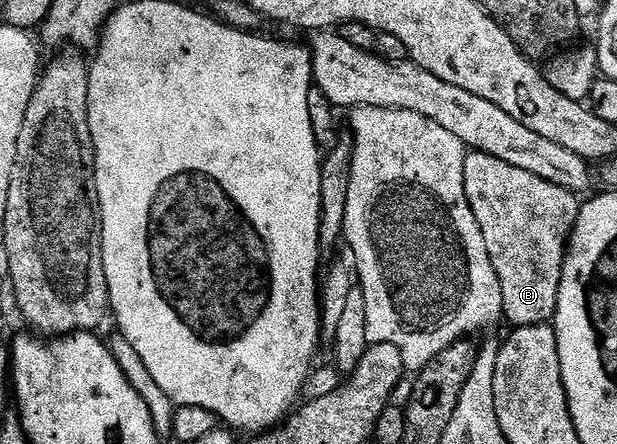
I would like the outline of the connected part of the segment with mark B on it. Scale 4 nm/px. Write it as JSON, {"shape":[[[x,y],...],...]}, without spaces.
{"shape":[[[472,150],[465,157],[465,193],[473,209],[473,217],[477,217],[477,225],[481,225],[485,249],[489,249],[493,269],[501,281],[505,319],[511,322],[512,328],[528,327],[538,323],[550,324],[557,309],[567,245],[579,216],[581,203],[577,195],[562,188],[561,185],[551,184],[541,177],[534,176],[533,173],[527,173],[506,161],[498,160],[489,153],[477,150]]]}

